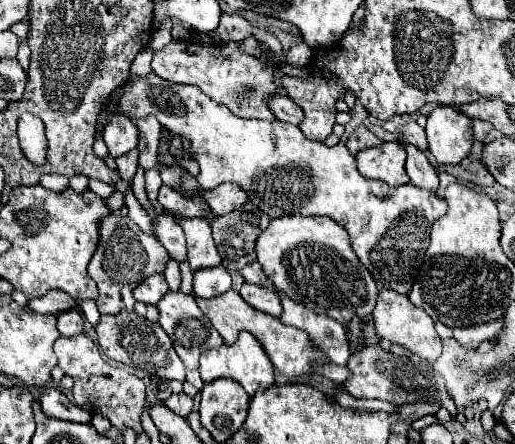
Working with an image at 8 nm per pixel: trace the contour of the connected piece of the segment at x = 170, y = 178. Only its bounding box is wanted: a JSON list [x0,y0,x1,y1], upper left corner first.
[161,166,185,190]

